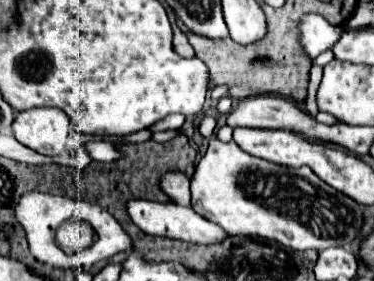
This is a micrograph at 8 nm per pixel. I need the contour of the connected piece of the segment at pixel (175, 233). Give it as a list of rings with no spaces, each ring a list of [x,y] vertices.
[[[133,199],[127,203],[127,211],[129,217],[133,219],[133,223],[149,235],[161,235],[161,237],[171,237],[171,239],[183,239],[189,243],[221,243],[223,239],[227,239],[229,235],[221,231],[221,227],[217,223],[211,223],[207,219],[203,219],[201,215],[197,215],[191,207],[181,207],[175,203],[157,203],[157,201],[145,201],[145,199]]]

